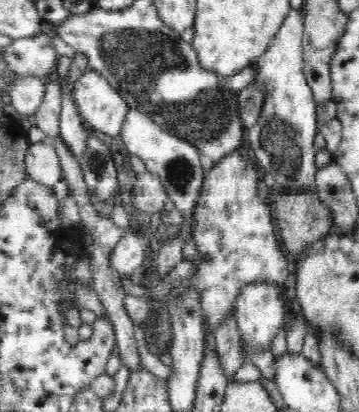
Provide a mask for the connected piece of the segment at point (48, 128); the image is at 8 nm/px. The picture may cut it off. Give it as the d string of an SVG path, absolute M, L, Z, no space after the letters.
M55 78L46 84L44 100L35 114L36 127L49 138L60 135L60 112L62 108L62 84Z

